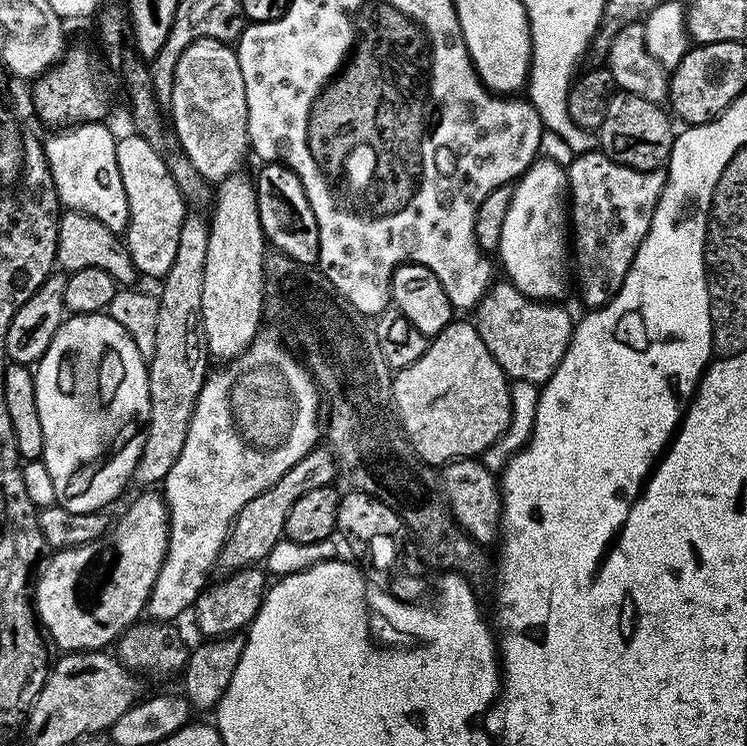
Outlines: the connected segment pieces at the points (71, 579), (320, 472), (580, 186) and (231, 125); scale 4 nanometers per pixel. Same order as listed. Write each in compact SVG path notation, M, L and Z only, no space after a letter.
M144 492L98 540L74 548L53 551L34 584L36 615L51 643L65 653L94 652L115 645L131 624L141 619L148 607L154 582L168 555L168 505L163 495Z
M322 446L313 448L310 454L302 458L301 462L292 466L274 486L266 489L262 494L252 499L242 508L236 516L236 519L233 520L228 539L225 541L223 547L220 548L220 555L218 557L219 567L222 566L224 568L223 571L229 572L261 563L262 561L260 560L264 559L275 548L278 540L283 539L286 514L289 513L290 506L292 506L298 498L306 494L307 491L320 489L324 485L332 484L335 481L335 476L338 476L338 465L331 449Z
M599 150L577 155L572 161L566 171L570 193L570 244L574 249L574 284L580 287L580 300L585 304L585 309L591 310L608 303L622 286L634 262L634 254L638 254L638 246L642 246L650 230L666 176L660 170L643 172L622 166Z
M201 42L192 44L178 60L175 70L174 90L170 122L179 144L194 163L201 177L209 182L219 182L241 171L244 155L249 155L248 107L246 106L246 82L242 82L242 66L238 66L235 51L224 42Z

